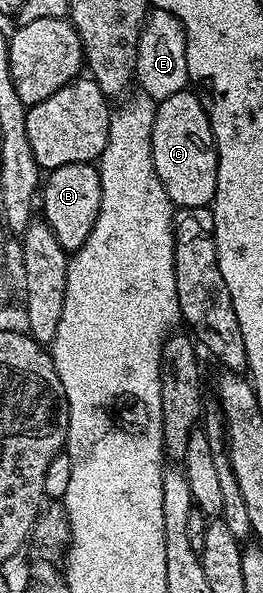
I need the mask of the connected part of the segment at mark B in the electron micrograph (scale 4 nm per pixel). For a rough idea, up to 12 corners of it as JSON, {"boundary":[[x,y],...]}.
{"boundary":[[62,165],[42,183],[44,222],[71,253],[98,221],[100,168]]}

